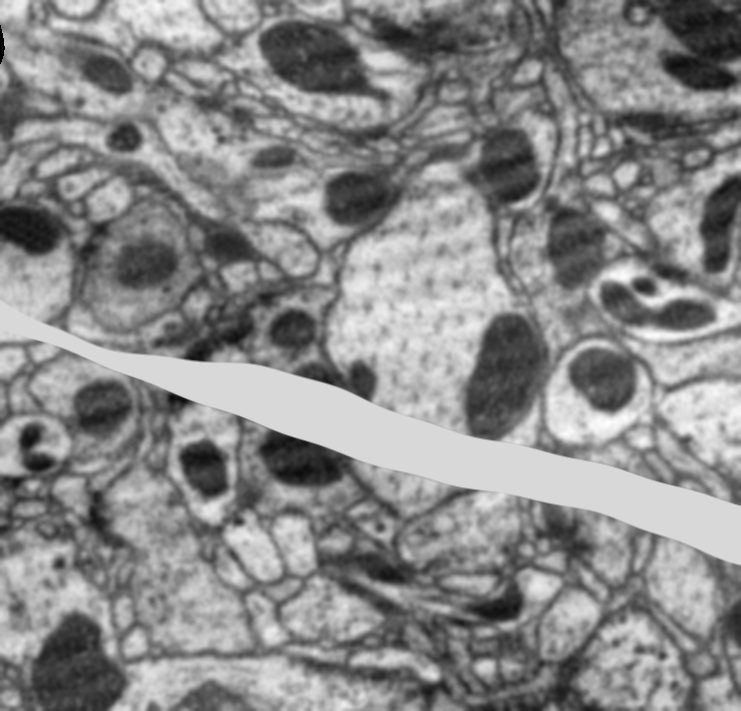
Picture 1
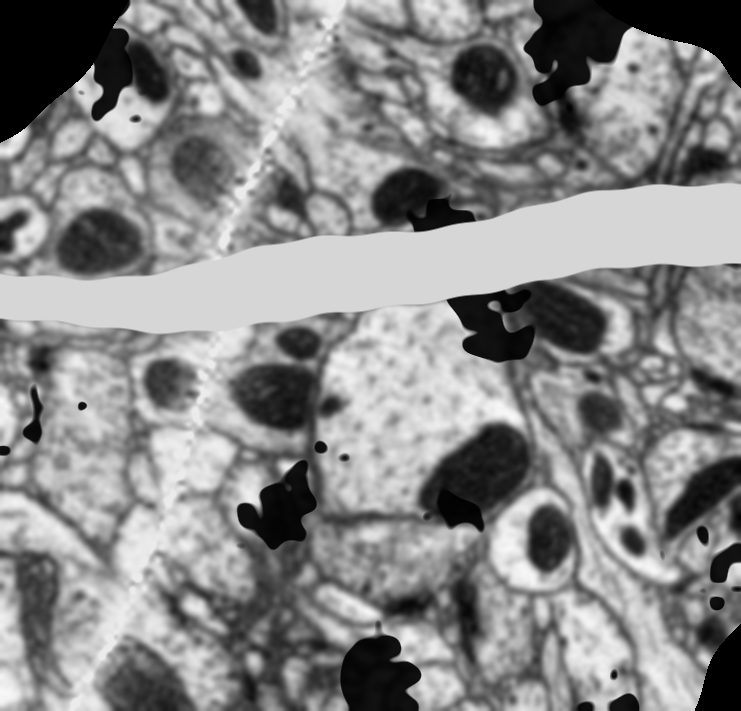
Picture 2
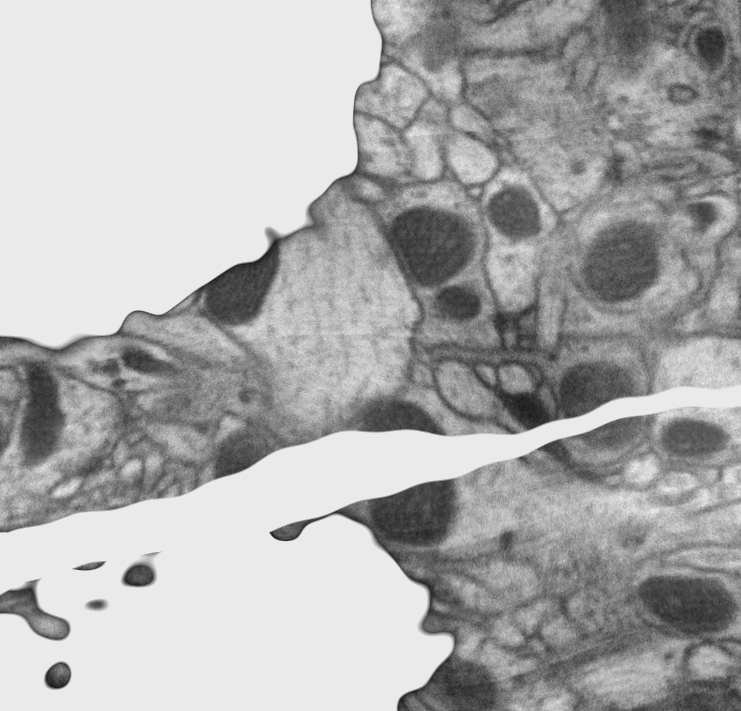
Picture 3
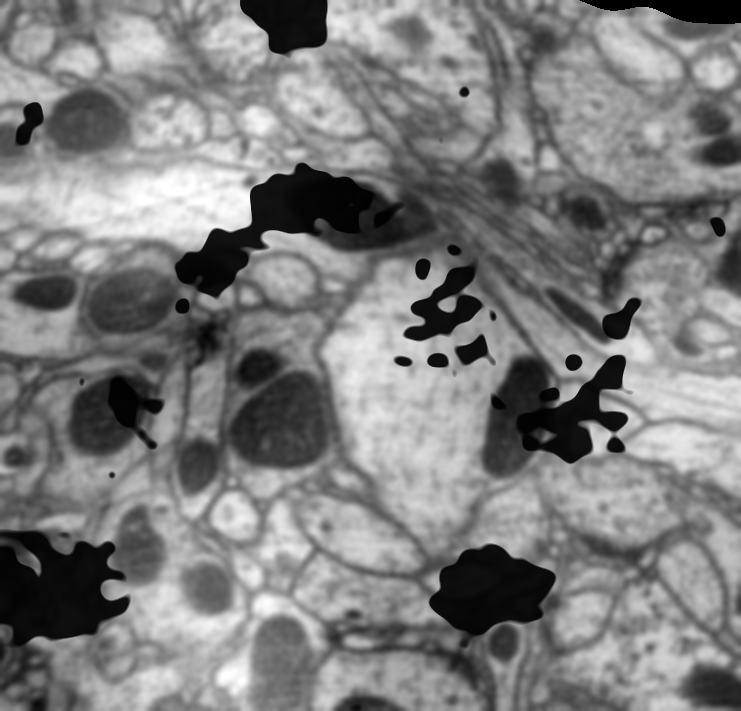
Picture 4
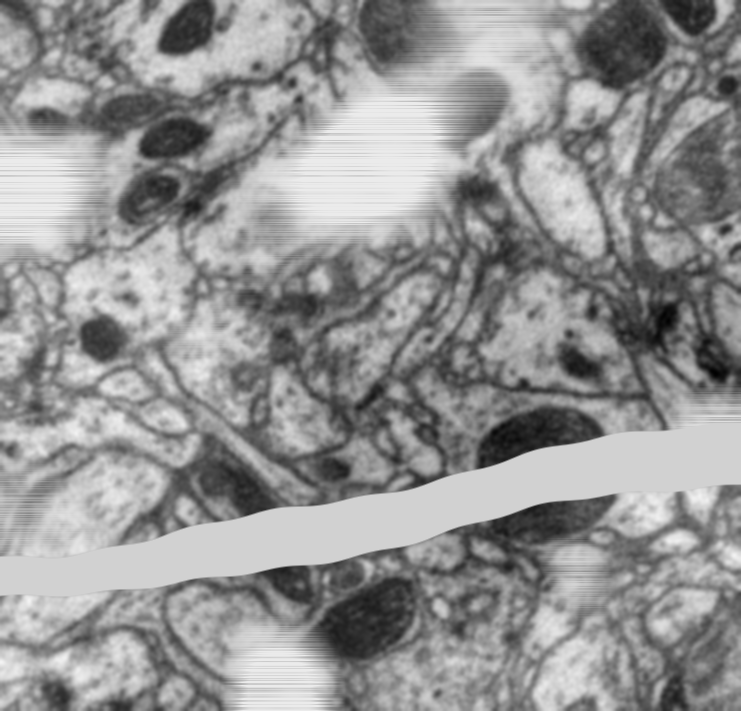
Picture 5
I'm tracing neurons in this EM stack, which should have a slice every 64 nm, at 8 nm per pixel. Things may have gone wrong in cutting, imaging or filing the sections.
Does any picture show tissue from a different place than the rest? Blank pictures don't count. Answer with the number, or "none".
5

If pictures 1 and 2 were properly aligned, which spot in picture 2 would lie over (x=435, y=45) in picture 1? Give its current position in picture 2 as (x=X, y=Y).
(x=579, y=128)

